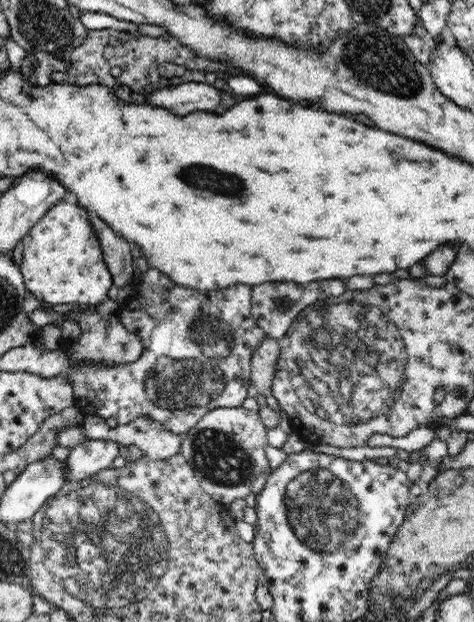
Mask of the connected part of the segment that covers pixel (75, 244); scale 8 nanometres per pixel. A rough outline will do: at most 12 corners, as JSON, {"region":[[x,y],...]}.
{"region":[[61,199],[22,238],[26,290],[96,305],[113,277],[81,205]]}

